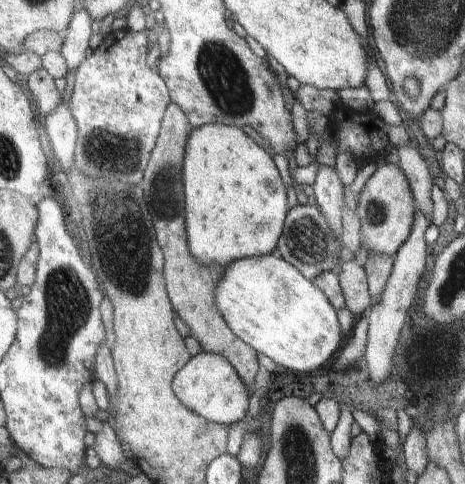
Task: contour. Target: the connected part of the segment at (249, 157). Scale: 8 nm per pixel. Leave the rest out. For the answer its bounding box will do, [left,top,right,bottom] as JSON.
[183,122,291,268]

